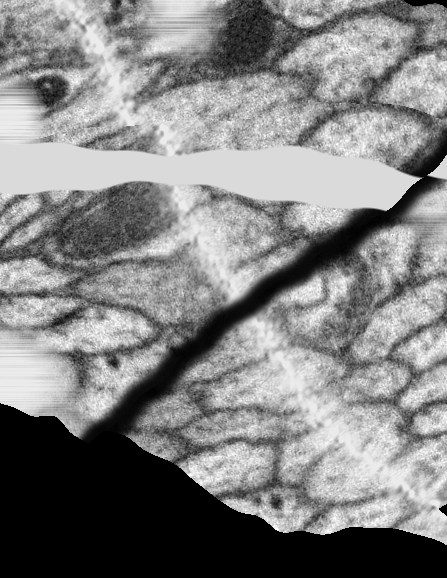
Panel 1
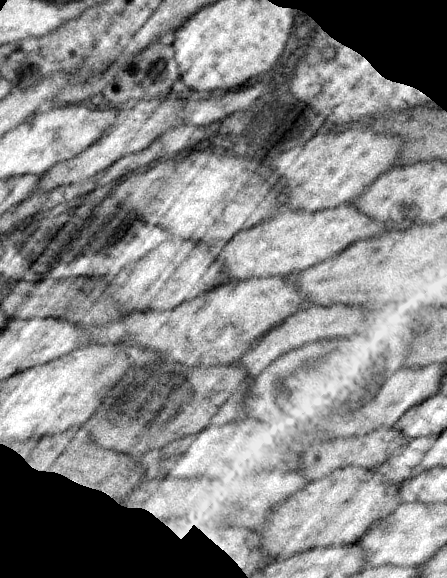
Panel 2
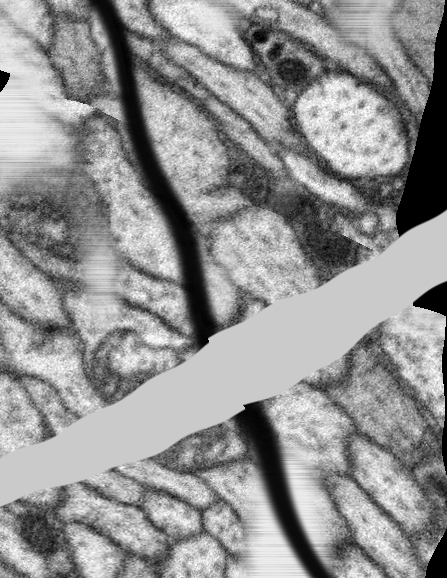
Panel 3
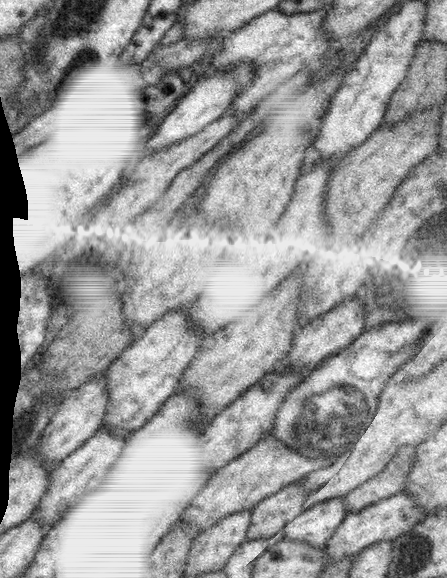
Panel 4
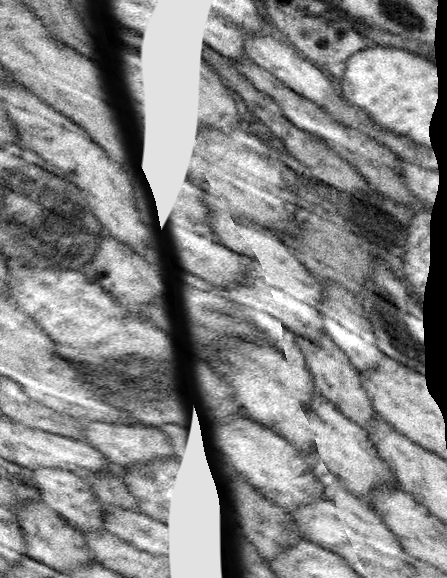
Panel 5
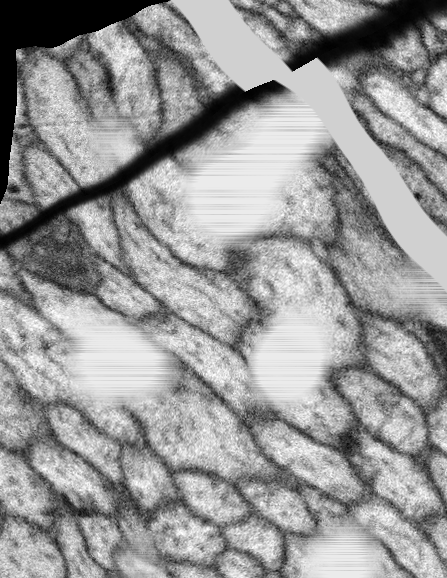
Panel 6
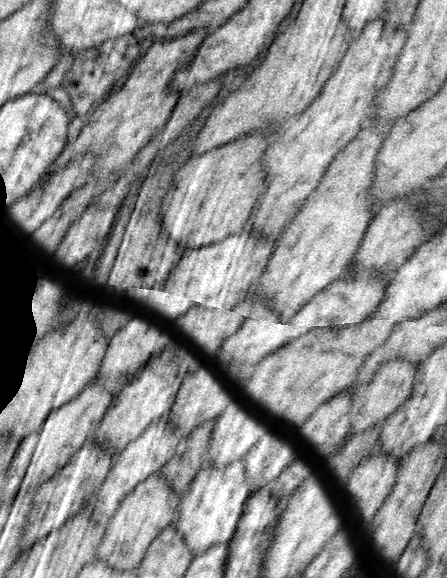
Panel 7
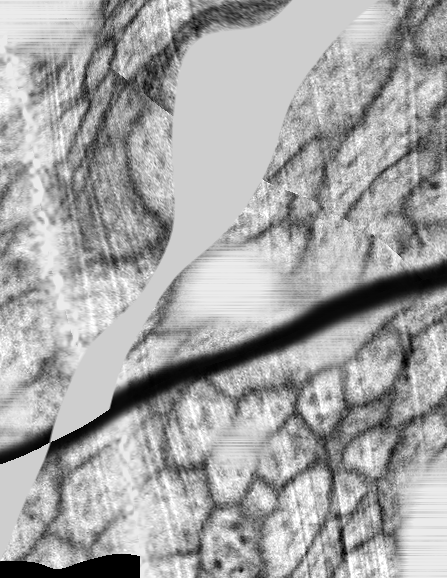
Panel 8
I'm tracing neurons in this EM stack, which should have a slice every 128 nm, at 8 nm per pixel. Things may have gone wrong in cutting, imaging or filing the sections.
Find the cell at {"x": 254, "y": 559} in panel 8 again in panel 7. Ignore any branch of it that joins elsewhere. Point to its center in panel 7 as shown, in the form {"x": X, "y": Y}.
{"x": 244, "y": 550}

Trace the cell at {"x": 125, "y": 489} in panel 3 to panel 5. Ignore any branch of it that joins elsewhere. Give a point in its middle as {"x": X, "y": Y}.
{"x": 13, "y": 402}

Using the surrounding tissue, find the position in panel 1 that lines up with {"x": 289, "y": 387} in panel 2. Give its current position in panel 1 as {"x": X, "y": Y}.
{"x": 283, "y": 308}

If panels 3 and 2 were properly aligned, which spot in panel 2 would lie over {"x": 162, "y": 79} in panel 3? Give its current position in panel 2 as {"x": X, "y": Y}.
{"x": 105, "y": 180}

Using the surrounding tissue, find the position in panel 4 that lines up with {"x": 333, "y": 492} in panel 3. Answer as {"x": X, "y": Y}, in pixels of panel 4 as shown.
{"x": 100, "y": 466}

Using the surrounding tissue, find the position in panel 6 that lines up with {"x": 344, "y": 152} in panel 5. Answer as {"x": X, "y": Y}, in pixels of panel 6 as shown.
{"x": 427, "y": 168}

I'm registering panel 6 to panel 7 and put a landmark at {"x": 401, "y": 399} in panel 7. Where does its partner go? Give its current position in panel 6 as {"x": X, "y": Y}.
{"x": 64, "y": 431}

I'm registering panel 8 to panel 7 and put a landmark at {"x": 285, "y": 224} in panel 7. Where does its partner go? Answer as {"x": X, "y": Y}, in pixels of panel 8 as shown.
{"x": 286, "y": 254}

